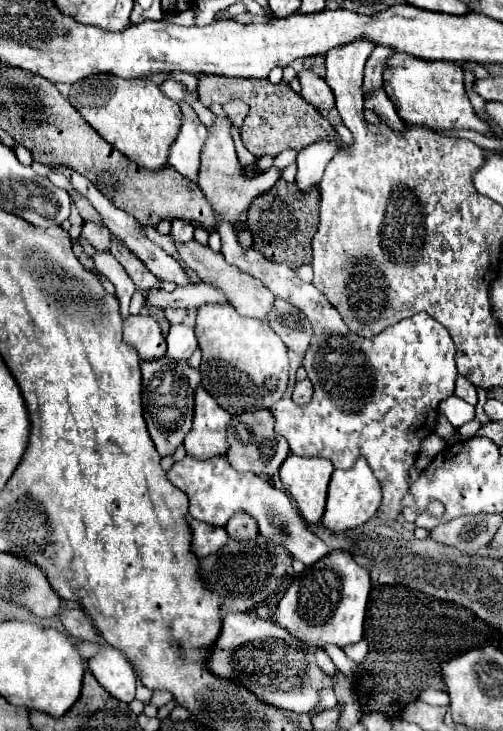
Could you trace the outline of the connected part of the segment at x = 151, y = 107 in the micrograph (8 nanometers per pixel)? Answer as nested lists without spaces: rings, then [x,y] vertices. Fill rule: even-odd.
[[[96,74],[70,86],[70,104],[82,118],[118,152],[146,170],[160,170],[168,164],[168,150],[182,126],[182,112],[148,78],[124,80],[114,74]]]

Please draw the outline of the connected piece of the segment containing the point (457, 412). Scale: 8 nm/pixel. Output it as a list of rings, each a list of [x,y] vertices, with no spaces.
[[[450,396],[440,404],[440,414],[446,416],[446,420],[454,426],[460,428],[462,424],[474,420],[474,406],[460,400],[458,396]]]

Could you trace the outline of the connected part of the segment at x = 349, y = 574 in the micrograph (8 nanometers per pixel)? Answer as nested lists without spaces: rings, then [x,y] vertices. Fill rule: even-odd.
[[[332,550],[294,578],[278,604],[274,620],[310,646],[336,644],[344,648],[362,640],[368,594],[370,572],[362,568],[350,552]]]

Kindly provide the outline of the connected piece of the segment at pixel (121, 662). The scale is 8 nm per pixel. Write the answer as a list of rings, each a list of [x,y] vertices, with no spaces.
[[[104,644],[96,656],[88,660],[90,672],[96,680],[118,700],[132,702],[136,690],[136,676],[126,656]]]

